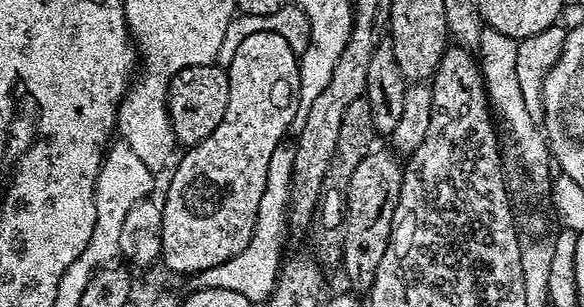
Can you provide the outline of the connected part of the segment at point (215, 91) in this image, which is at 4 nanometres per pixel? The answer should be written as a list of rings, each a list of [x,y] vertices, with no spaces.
[[[190,65],[181,69],[170,80],[170,91],[166,94],[166,110],[170,116],[170,126],[174,132],[174,140],[179,146],[199,145],[216,127],[220,127],[220,119],[224,119],[224,111],[228,108],[228,83],[230,74],[223,66]]]

